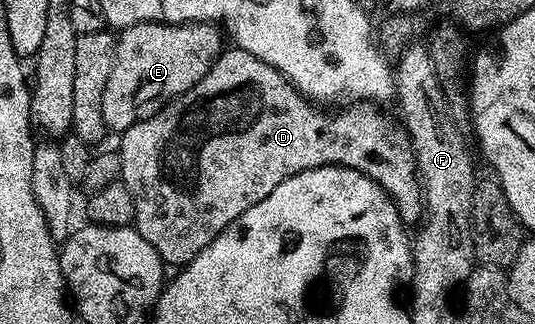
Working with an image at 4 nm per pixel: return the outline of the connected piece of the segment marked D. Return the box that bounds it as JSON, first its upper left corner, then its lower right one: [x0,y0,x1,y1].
[119,48,425,267]

